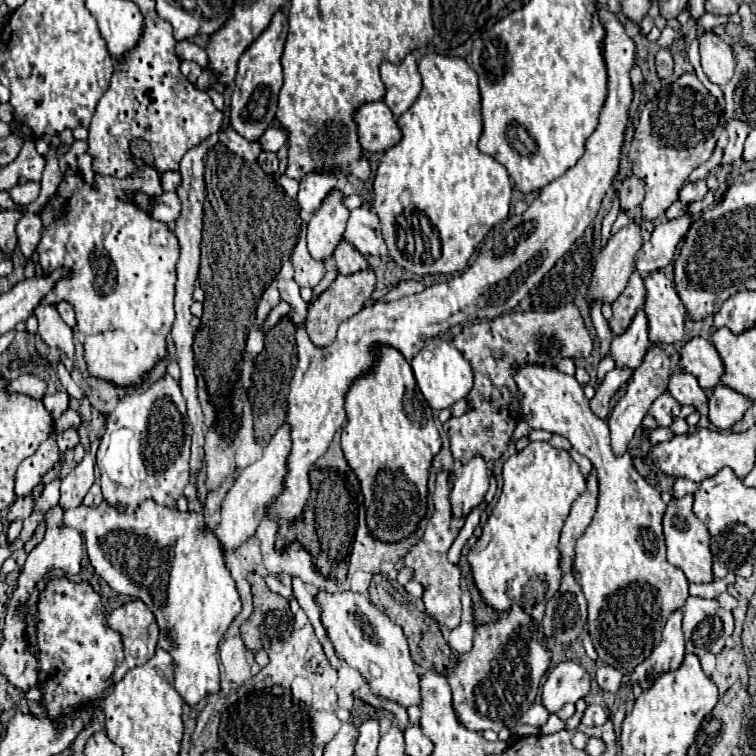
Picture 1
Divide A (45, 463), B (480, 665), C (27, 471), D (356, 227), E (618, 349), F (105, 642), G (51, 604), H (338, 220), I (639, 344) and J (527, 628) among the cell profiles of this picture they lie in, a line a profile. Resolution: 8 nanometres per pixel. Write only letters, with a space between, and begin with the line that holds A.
A C
B J
D
E I
F G
H

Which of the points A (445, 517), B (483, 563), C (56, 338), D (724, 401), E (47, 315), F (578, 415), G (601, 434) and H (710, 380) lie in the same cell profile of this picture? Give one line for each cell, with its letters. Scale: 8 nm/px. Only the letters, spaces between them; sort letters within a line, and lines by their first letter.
A
B
C E
D
F G
H

